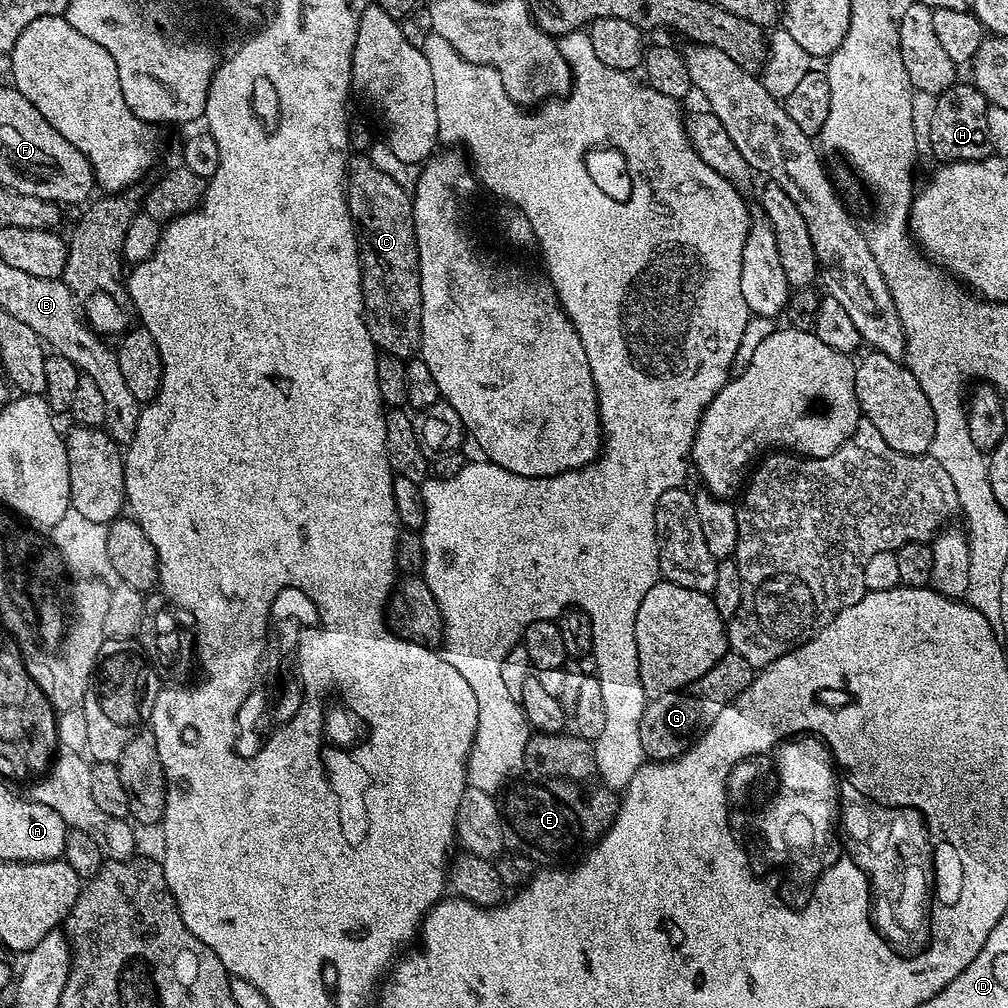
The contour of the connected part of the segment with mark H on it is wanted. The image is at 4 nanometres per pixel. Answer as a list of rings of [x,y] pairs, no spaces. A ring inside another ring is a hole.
[[[957,82],[945,92],[935,97],[932,117],[928,120],[928,144],[937,156],[937,161],[983,160],[990,152],[986,114],[989,110],[988,99],[975,84]]]

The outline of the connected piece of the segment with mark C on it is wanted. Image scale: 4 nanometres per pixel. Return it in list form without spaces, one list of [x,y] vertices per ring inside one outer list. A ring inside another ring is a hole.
[[[356,154],[348,162],[346,199],[352,222],[358,229],[364,321],[370,330],[370,338],[385,356],[415,357],[420,350],[422,330],[422,282],[414,234],[412,197],[406,190],[402,190],[402,186],[398,186],[398,182],[394,182],[394,178],[390,178],[390,174],[378,170],[367,154]]]

